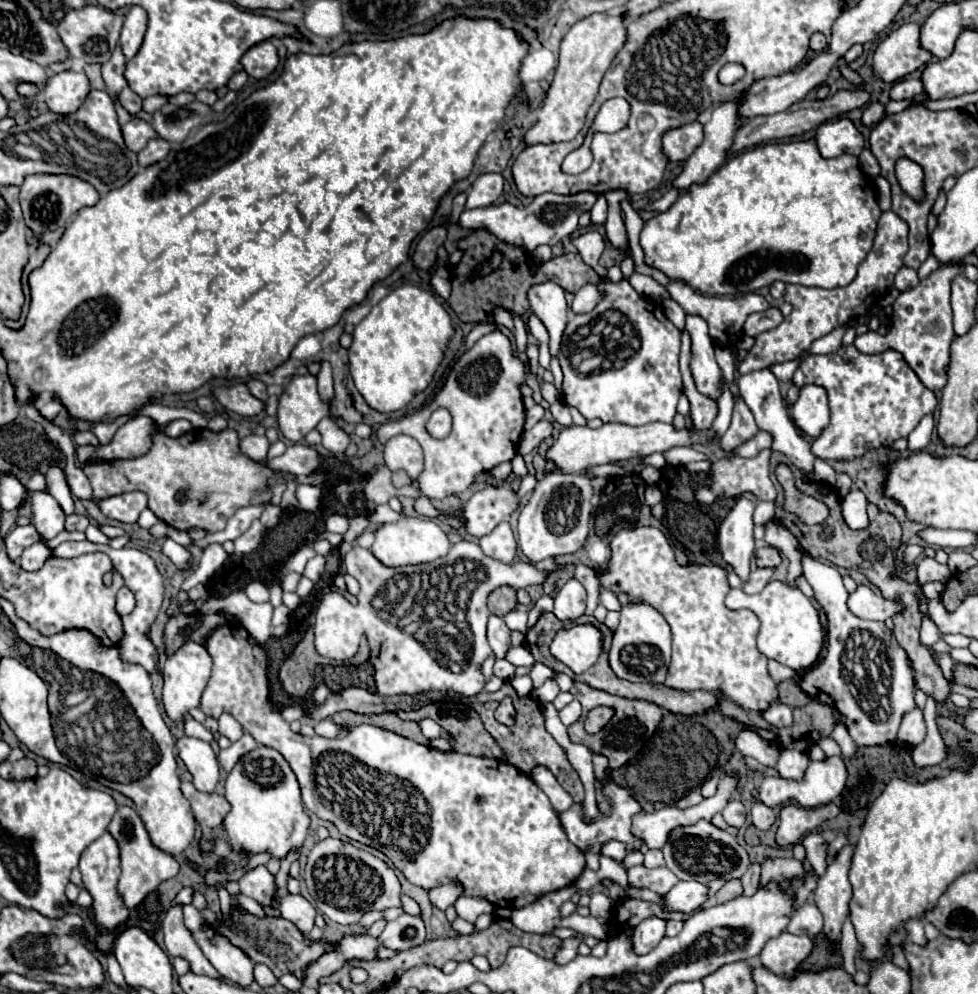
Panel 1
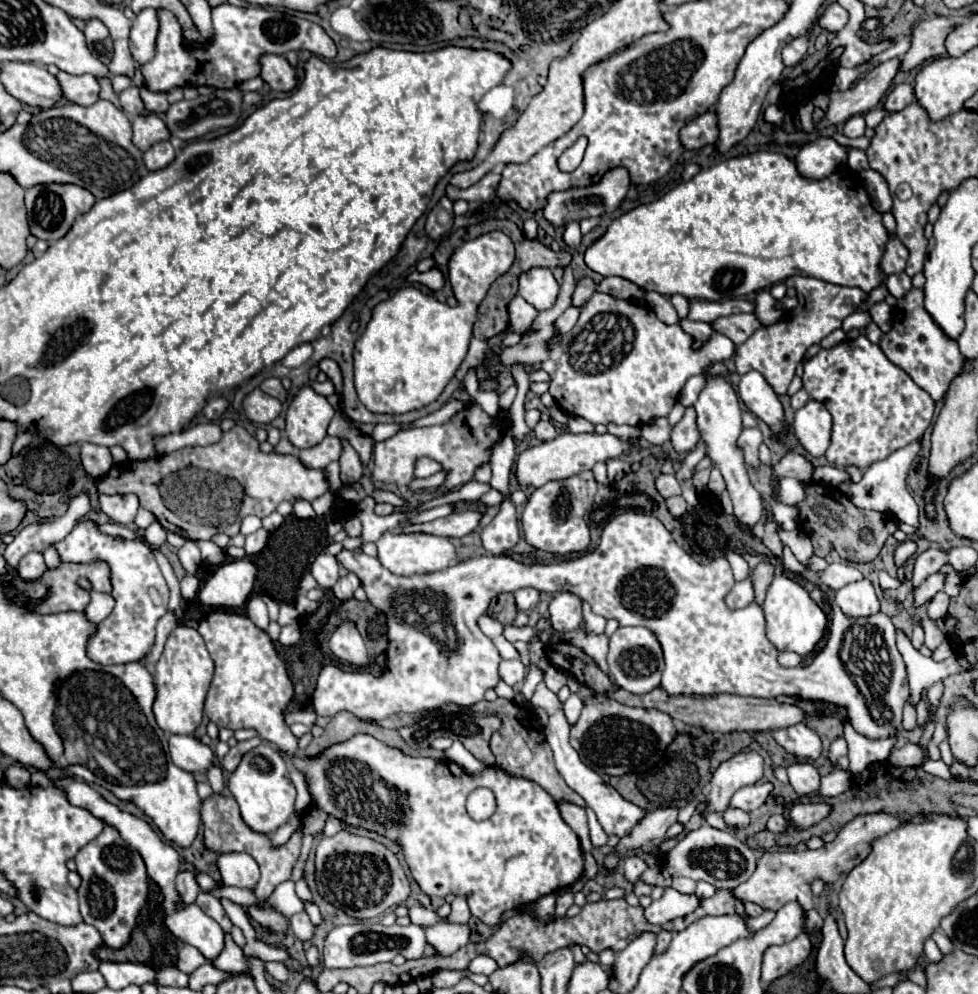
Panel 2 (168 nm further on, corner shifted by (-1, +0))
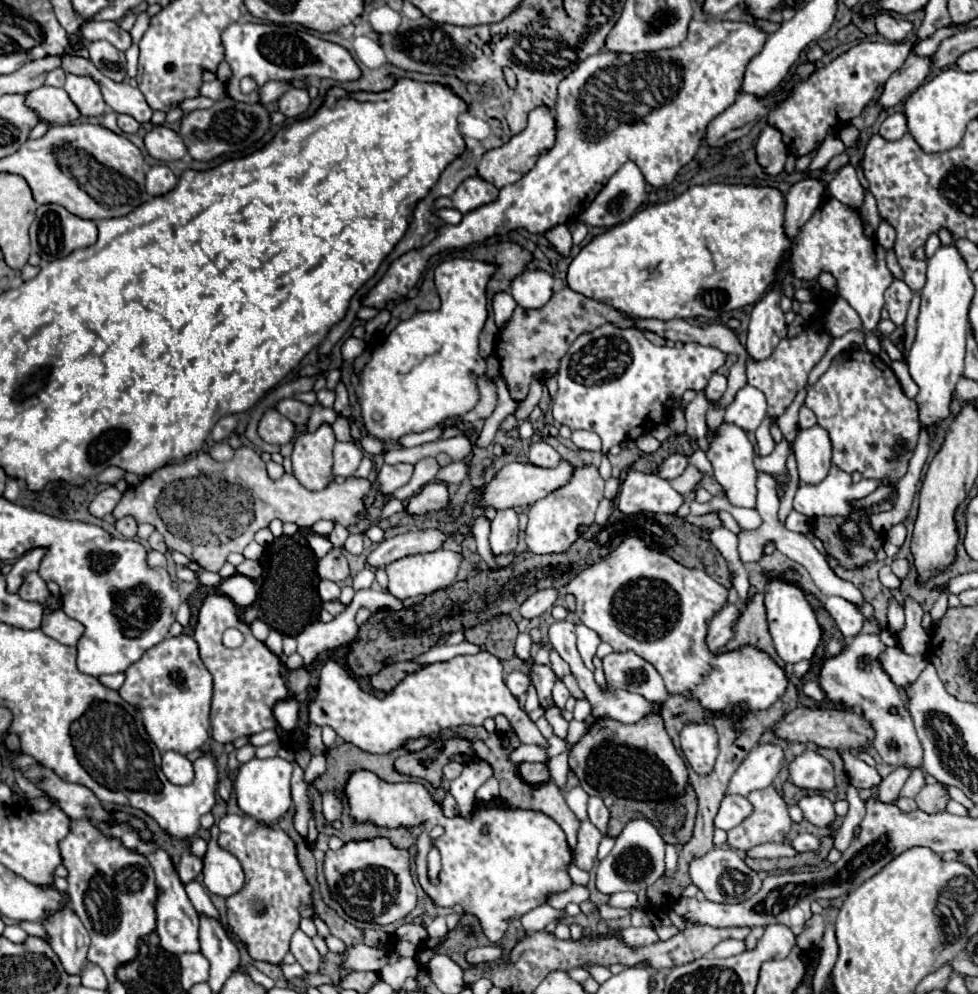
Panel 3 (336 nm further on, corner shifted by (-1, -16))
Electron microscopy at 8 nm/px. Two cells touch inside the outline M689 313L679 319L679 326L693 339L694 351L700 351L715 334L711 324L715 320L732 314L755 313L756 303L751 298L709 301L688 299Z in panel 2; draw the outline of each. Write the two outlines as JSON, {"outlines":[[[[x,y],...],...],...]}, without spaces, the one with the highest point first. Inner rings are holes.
{"outlines":[[[[751,298],[730,299],[723,301],[709,301],[688,299],[689,313],[687,319],[691,321],[707,322],[711,325],[715,320],[732,314],[755,313],[756,303]]],[[[685,317],[679,319],[678,323],[683,331],[693,339],[692,347],[694,351],[700,351],[701,347],[709,343],[709,340],[711,340],[713,334],[715,334],[715,329],[713,326],[707,324],[707,322],[691,321]]]]}

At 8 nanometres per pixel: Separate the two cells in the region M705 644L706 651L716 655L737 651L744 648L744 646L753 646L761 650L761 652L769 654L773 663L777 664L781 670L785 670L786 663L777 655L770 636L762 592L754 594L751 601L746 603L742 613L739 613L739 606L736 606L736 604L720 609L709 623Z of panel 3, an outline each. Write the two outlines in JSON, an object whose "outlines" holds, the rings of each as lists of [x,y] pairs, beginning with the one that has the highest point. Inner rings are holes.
{"outlines":[[[[762,592],[755,593],[751,601],[746,603],[740,618],[733,625],[733,632],[734,637],[722,646],[716,655],[737,651],[744,646],[753,646],[769,654],[773,663],[777,664],[781,670],[785,670],[786,663],[777,655],[770,636]]],[[[736,604],[720,609],[709,623],[705,637],[706,651],[716,654],[725,646],[734,637],[733,625],[739,618],[739,606]]]]}

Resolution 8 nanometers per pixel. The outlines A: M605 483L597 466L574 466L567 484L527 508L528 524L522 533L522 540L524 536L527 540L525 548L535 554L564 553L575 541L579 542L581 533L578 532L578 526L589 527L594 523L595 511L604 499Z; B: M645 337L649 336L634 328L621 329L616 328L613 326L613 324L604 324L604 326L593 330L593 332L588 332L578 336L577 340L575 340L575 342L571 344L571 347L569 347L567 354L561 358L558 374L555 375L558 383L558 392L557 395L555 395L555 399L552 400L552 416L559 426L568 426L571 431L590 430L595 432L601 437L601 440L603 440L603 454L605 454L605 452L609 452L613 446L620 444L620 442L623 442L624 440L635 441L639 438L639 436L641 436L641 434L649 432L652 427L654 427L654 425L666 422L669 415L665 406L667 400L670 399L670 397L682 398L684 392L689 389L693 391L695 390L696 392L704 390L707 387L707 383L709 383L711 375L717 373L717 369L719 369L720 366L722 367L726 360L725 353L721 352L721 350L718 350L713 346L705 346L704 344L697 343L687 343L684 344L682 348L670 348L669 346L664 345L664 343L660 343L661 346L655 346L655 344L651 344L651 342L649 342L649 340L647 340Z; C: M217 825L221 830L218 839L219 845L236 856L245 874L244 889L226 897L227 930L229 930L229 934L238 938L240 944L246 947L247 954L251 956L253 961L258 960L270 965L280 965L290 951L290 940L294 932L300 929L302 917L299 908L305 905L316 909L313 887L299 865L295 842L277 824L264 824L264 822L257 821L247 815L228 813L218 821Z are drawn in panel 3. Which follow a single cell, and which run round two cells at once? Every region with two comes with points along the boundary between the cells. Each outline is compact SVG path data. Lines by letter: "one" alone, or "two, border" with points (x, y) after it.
A: one
B: one
C: one

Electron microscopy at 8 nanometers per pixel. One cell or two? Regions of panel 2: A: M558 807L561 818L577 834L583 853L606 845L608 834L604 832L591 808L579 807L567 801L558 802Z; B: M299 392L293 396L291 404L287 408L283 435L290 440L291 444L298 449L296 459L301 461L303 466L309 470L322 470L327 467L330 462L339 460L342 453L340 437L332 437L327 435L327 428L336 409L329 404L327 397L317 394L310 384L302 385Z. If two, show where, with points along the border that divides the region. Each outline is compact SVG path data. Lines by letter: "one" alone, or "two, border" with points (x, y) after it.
A: two, border (586, 807), (585, 814), (589, 838), (594, 848)
B: two, border (326, 434), (324, 438), (310, 447), (298, 449)

